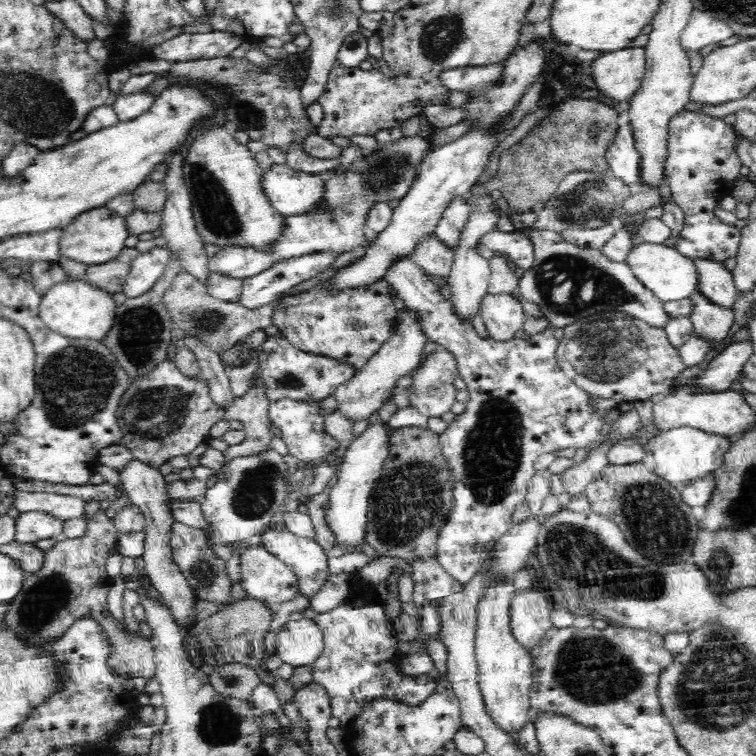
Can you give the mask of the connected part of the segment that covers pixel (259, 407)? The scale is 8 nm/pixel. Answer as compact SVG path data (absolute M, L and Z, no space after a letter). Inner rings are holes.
M255 387L249 389L244 396L235 398L234 404L225 410L223 417L224 421L239 421L244 425L246 438L240 444L229 446L224 451L224 463L230 459L252 456L269 448L271 434L269 427L269 407L267 396L264 394L264 389Z

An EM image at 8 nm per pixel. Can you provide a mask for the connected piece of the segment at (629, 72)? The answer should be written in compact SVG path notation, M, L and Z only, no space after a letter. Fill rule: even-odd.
M642 47L607 52L593 60L591 78L598 90L610 99L629 101L646 72L646 51Z

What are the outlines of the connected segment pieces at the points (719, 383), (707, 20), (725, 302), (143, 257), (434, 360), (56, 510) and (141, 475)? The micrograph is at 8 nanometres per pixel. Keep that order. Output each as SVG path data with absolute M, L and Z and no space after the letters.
M751 338L732 341L726 349L710 360L706 370L692 381L695 386L706 390L730 391L732 384L741 376L742 368L750 356L754 355Z
M694 9L679 36L679 42L685 51L699 51L704 46L722 42L734 34L732 27L726 21Z
M707 258L692 259L698 269L698 291L712 304L722 308L730 308L736 302L736 292L733 273L724 266L724 262L716 262Z
M154 246L150 251L140 253L131 264L123 292L127 298L134 298L148 292L166 270L170 260L168 248Z
M442 349L434 351L422 360L422 364L413 374L413 384L408 388L411 391L410 406L428 419L440 418L444 413L450 412L456 402L455 394L458 390L454 386L454 381L460 377L453 354Z
M15 491L12 506L20 513L43 512L62 521L84 518L86 501L78 496L62 496L48 492Z
M134 458L128 461L128 464L125 464L122 469L119 472L120 484L124 486L124 491L129 496L129 502L138 506L145 518L143 526L145 539L142 554L145 574L151 585L161 594L163 605L169 608L178 627L184 628L185 631L190 630L201 617L194 614L194 604L197 601L194 589L188 584L186 577L180 572L179 566L174 562L171 555L170 529L171 524L176 520L172 515L172 507L170 507L172 498L170 498L167 490L165 476L160 473L159 468L154 468Z

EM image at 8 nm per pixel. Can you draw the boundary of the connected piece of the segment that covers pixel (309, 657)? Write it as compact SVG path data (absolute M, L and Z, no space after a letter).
M290 620L277 632L275 654L293 667L312 664L323 648L323 634L314 620Z

